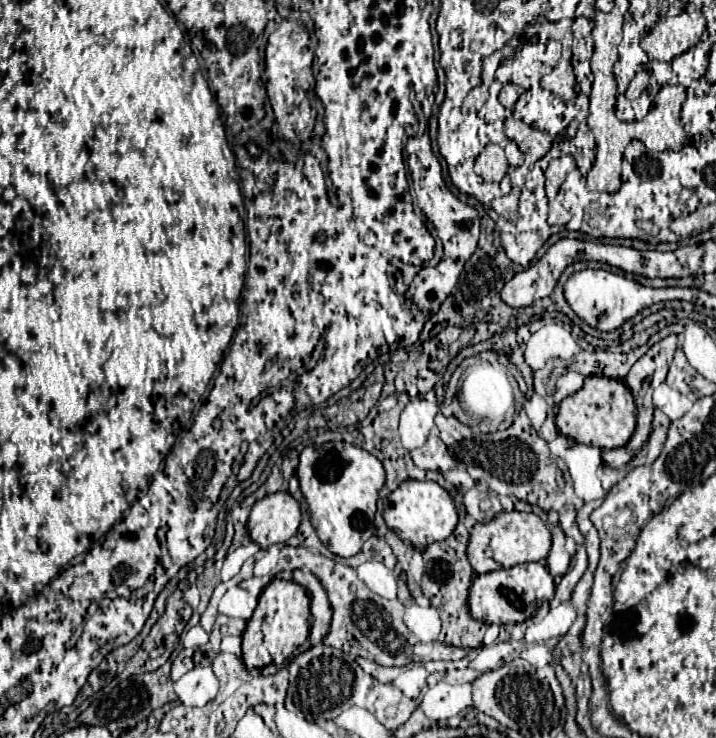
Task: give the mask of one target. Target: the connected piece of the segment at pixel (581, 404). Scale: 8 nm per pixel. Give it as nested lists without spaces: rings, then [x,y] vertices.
[[[587,376],[583,388],[573,396],[565,398],[559,404],[557,412],[557,428],[561,430],[563,436],[569,436],[579,444],[597,446],[603,450],[625,446],[635,430],[635,422],[637,418],[633,394],[621,380],[605,376]]]

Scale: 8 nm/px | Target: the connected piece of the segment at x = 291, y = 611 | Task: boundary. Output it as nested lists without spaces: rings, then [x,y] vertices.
[[[273,578],[259,596],[259,604],[253,616],[243,630],[243,664],[253,668],[265,668],[267,664],[283,666],[285,658],[291,658],[293,652],[307,640],[309,636],[309,596],[297,582],[277,580]]]

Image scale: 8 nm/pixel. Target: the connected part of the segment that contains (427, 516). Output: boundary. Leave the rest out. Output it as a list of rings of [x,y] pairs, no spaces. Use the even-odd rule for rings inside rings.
[[[405,480],[399,484],[397,490],[389,494],[383,502],[383,518],[403,542],[411,542],[413,548],[423,550],[431,542],[445,540],[457,526],[457,510],[453,504],[453,498],[445,488],[441,488],[437,482],[425,480]]]

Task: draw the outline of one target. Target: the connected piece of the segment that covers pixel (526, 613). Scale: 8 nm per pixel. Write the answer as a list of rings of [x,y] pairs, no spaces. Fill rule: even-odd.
[[[543,562],[517,564],[513,568],[501,568],[487,574],[477,574],[469,586],[467,606],[475,620],[485,624],[517,624],[529,620],[543,600],[551,600],[555,592],[555,582]]]

